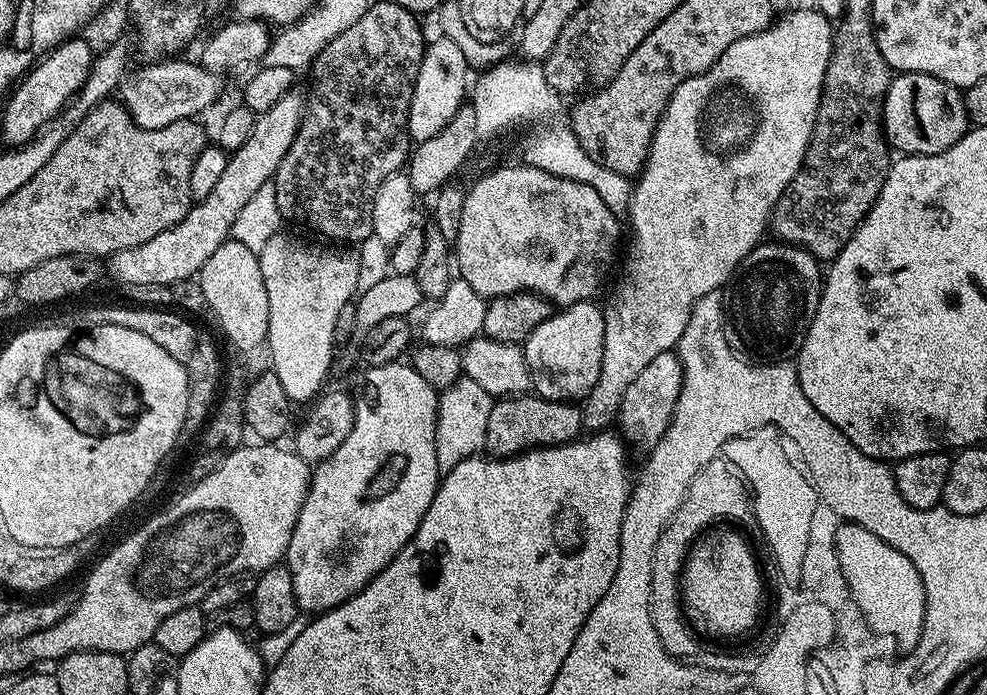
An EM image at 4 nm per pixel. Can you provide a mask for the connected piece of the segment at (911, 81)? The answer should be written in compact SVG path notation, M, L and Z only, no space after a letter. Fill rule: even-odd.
M901 72L893 75L892 85L886 90L884 139L900 154L915 154L930 158L934 154L949 152L950 146L958 142L969 131L970 121L966 114L961 89L921 72Z

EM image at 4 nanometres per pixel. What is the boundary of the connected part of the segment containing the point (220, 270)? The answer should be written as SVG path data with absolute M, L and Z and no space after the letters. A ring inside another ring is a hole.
M231 238L224 241L206 266L198 273L202 294L206 294L207 311L216 315L224 336L240 354L252 354L256 347L263 345L268 338L270 322L270 298L266 298L266 282L262 282L262 266L257 253Z

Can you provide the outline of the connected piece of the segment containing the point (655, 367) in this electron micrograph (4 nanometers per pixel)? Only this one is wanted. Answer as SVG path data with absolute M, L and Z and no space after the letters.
M675 351L663 352L630 382L626 394L622 394L622 406L618 417L618 428L623 439L636 448L650 450L666 434L670 426L670 418L674 414L674 406L678 406L678 394L682 390L684 367Z

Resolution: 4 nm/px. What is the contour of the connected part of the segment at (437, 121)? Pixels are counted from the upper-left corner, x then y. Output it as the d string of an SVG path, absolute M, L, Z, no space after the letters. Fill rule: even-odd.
M440 34L437 37L433 44L431 41L425 47L408 111L408 139L416 144L426 142L426 138L434 138L434 134L438 134L438 130L442 130L442 126L446 126L446 122L458 114L470 92L470 69L466 54L458 50L458 42L449 36Z

